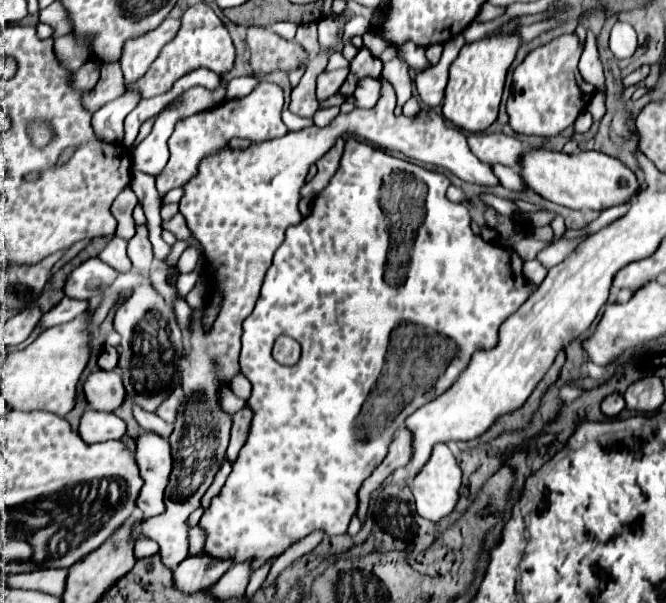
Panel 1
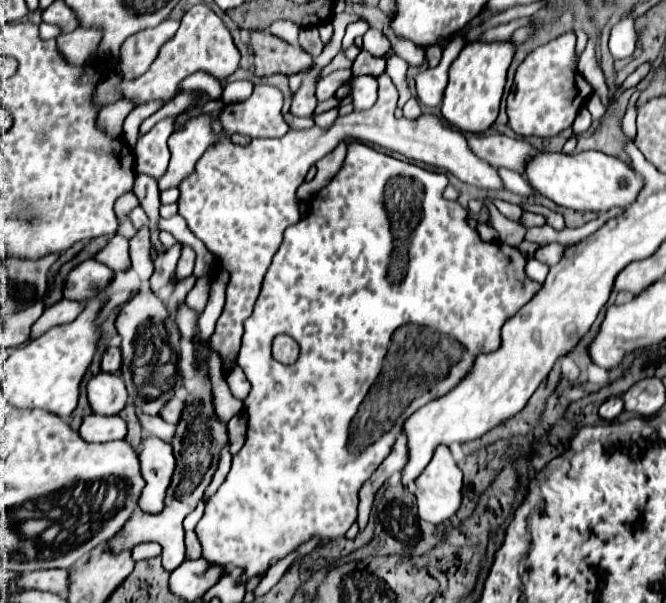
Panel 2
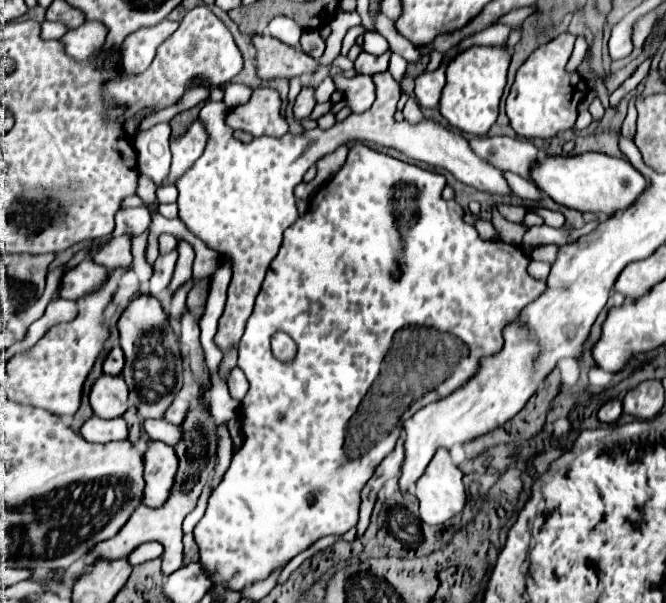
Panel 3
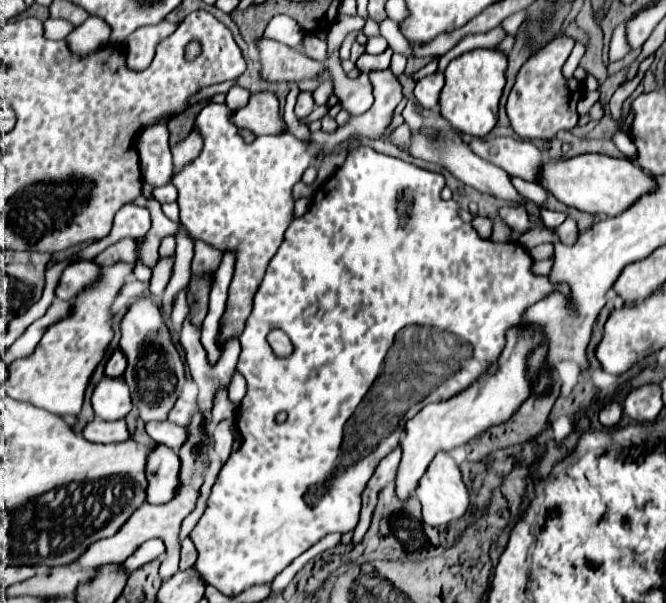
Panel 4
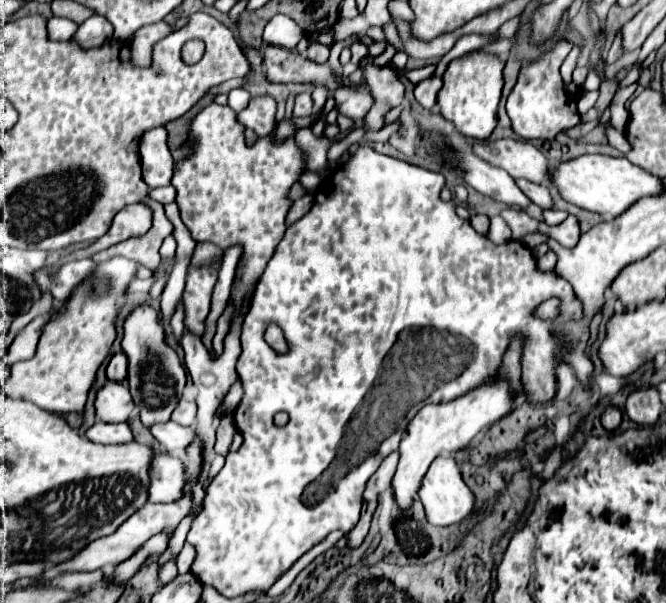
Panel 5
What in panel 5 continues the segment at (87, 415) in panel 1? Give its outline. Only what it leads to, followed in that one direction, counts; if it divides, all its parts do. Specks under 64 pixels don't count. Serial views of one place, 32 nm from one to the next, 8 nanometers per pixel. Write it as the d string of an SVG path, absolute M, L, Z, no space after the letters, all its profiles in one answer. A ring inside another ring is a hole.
M96 422L86 430L86 438L98 444L126 444L132 442L132 430L126 422L118 424L106 424L106 422Z

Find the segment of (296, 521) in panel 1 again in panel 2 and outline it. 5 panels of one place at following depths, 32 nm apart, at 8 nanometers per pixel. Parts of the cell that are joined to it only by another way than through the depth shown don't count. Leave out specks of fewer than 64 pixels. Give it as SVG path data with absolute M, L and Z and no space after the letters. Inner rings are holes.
M350 142L348 150L346 150L344 164L338 170L338 174L330 180L330 184L326 188L322 188L316 194L316 198L312 200L310 212L306 216L302 216L302 220L298 224L290 226L284 232L284 242L278 248L270 268L266 272L262 292L256 300L254 312L244 322L242 348L240 348L240 354L238 354L238 366L244 370L248 382L252 384L252 390L250 390L248 398L244 400L244 406L250 414L248 436L246 436L246 442L244 442L242 450L238 452L238 456L232 458L230 474L226 476L220 490L210 498L210 504L206 504L206 512L196 526L198 538L202 542L202 556L212 564L222 564L224 574L228 574L234 566L242 566L244 568L244 580L250 580L256 574L264 574L276 560L280 560L286 554L290 554L292 550L296 550L302 542L306 542L314 534L320 534L322 538L344 536L348 532L348 528L352 526L352 522L356 520L356 516L358 516L358 490L372 476L372 472L382 464L382 460L388 456L388 452L390 452L390 448L396 440L396 434L402 430L404 420L410 414L414 414L420 406L428 404L430 400L436 400L436 396L444 396L444 392L450 392L452 384L458 384L460 376L464 376L464 370L468 370L468 366L472 366L472 360L476 358L476 354L492 352L492 348L498 348L500 346L502 324L510 316L514 316L516 310L520 310L540 290L540 286L534 280L528 280L528 276L524 272L526 258L520 256L520 252L516 252L516 248L512 248L512 246L506 246L506 244L500 244L500 242L480 240L478 232L474 228L470 228L470 224L468 224L468 210L464 206L460 206L458 202L450 202L450 200L444 198L444 188L446 186L448 186L448 178L444 174L430 172L430 170L424 170L416 164L396 160L388 154L382 154L382 152L374 150L372 146L362 144L362 142ZM392 190L402 190L402 192L406 190L406 192L416 194L416 198L412 196L410 200L402 200L402 202L408 202L408 204L402 204L402 208L398 208L398 204L396 204L396 210L392 210ZM404 326L406 326L406 332L410 332L410 336L412 336L412 350L416 352L416 356L424 356L424 358L420 358L420 364L416 364L416 374L412 378L414 398L404 408L404 412L392 422L392 426L388 430L384 430L384 434L380 434L378 438L368 438L364 444L354 446L354 442L352 442L352 420L354 420L362 400L366 398L370 386L380 376L384 356L386 356L388 346L392 342L392 334L398 328L404 328ZM278 334L288 334L300 344L300 358L294 366L284 366L284 364L280 364L272 358L272 352L270 352L272 350L272 340Z

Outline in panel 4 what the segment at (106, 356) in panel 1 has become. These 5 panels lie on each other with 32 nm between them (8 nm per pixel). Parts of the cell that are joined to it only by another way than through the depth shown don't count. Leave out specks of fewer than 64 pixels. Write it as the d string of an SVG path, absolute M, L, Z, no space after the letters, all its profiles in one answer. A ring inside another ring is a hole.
M114 350L114 352L112 352L112 356L108 358L106 366L104 366L106 376L120 378L120 376L124 374L124 368L126 368L126 356L122 354L122 350Z

